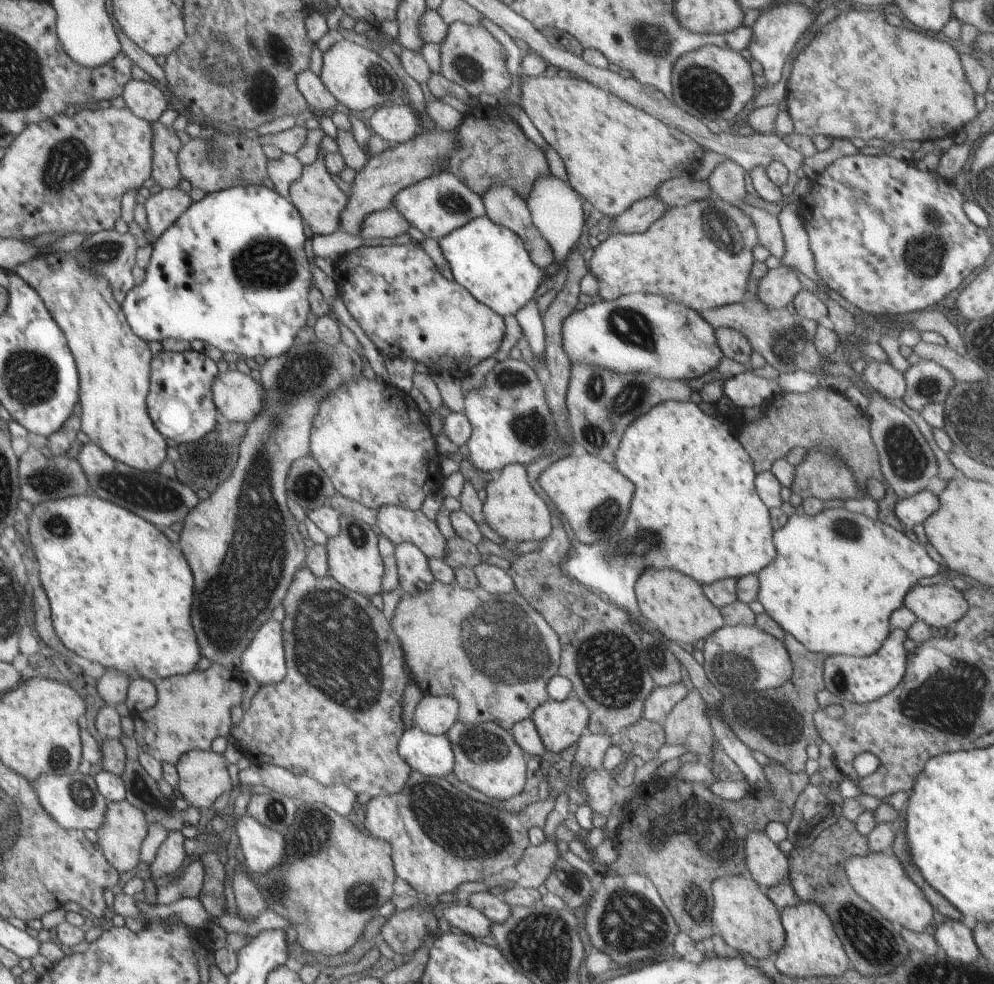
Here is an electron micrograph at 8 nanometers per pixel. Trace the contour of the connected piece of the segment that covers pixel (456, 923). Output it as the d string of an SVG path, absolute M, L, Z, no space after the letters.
M454 903L441 912L451 927L460 928L467 935L484 938L492 934L490 930L492 930L494 922L488 920L488 916L484 916L482 912L470 904L467 906L456 906Z

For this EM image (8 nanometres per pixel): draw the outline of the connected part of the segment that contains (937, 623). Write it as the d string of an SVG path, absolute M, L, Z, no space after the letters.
M931 584L914 586L904 596L904 606L909 608L918 619L931 627L950 626L964 618L969 604L963 593L954 585Z

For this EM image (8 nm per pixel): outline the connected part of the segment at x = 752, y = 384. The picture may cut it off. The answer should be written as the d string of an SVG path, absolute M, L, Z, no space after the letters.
M752 372L740 373L723 384L723 396L736 406L746 408L763 406L768 398L780 392L780 384L776 379L762 378Z

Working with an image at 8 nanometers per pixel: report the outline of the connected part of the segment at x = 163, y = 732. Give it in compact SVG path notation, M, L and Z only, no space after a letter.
M214 662L206 670L198 670L187 675L175 675L174 677L163 678L155 681L157 701L156 704L147 711L133 716L134 737L139 749L164 764L175 766L180 757L185 756L191 750L211 750L212 741L216 737L229 738L230 710L232 706L238 706L242 702L242 686L240 682L234 680L234 674L230 672L230 667L220 666Z

